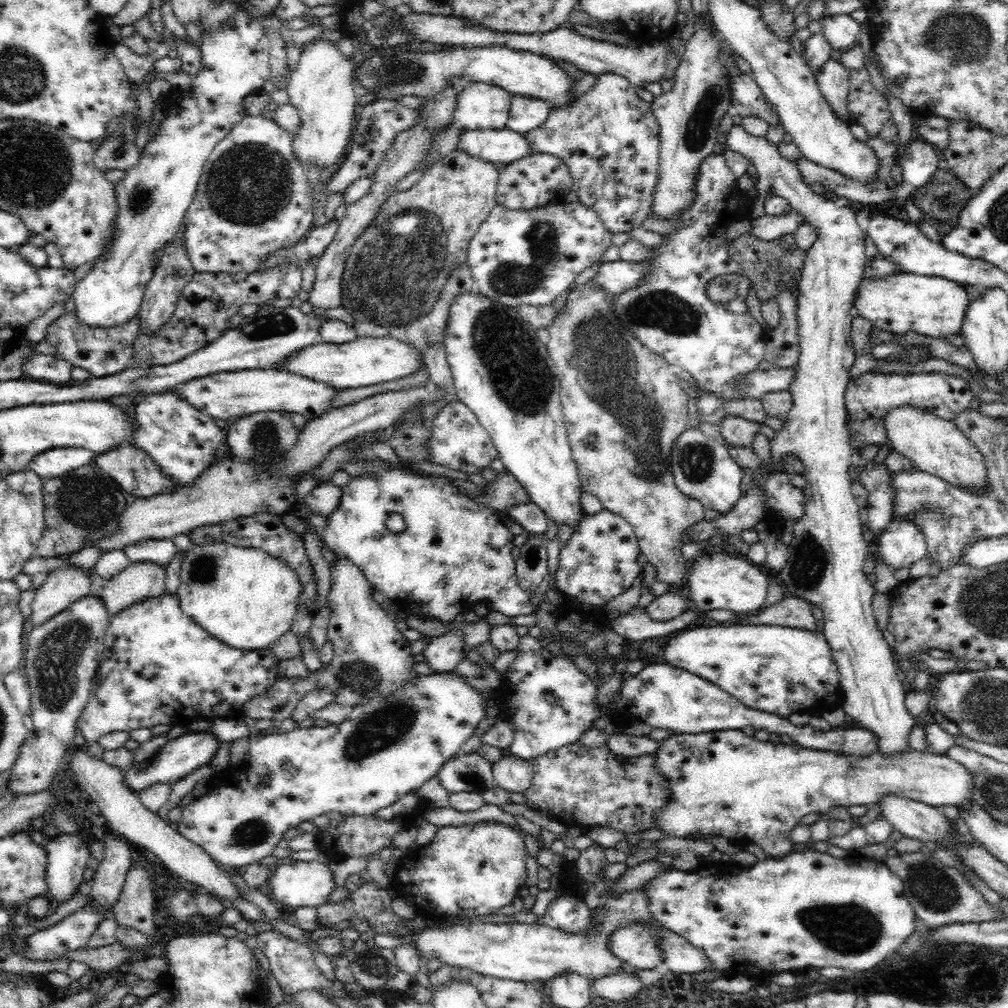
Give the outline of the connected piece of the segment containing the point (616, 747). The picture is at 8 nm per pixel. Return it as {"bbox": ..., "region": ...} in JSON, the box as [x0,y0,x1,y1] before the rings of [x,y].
{"bbox":[606,733,660,757],"region":[[[615,733],[607,736],[606,746],[611,753],[623,757],[639,757],[643,755],[654,755],[660,747],[660,743],[650,739],[649,736],[638,736],[633,734]]]}

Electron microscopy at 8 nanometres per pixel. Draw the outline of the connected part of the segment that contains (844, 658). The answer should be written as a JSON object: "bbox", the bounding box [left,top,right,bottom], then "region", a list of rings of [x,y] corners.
{"bbox":[725,125,914,758],"region":[[[733,125],[726,134],[725,144],[728,148],[745,156],[756,169],[757,197],[760,205],[770,197],[785,198],[794,211],[798,211],[806,223],[817,229],[816,242],[807,250],[802,273],[796,290],[796,322],[798,323],[798,360],[794,366],[794,378],[788,384],[792,397],[792,406],[784,427],[778,436],[770,440],[772,458],[779,463],[784,453],[794,453],[803,465],[802,476],[806,479],[803,488],[805,497],[805,514],[800,522],[793,524],[794,537],[786,556],[784,568],[778,571],[778,578],[784,590],[793,597],[804,599],[811,605],[822,609],[823,635],[831,648],[832,656],[839,669],[840,688],[842,688],[842,707],[845,714],[852,716],[857,726],[871,730],[878,737],[878,751],[885,758],[903,754],[909,748],[908,732],[914,726],[914,717],[908,713],[904,698],[908,692],[901,674],[892,659],[892,651],[882,637],[882,631],[876,627],[872,614],[872,602],[877,592],[874,584],[868,580],[868,574],[862,569],[864,561],[871,556],[871,544],[868,542],[866,528],[863,524],[863,511],[858,507],[851,490],[849,470],[856,461],[849,441],[847,429],[847,410],[845,390],[851,379],[848,375],[854,362],[854,349],[850,337],[853,318],[853,303],[857,288],[862,281],[863,271],[867,264],[864,249],[865,233],[858,228],[854,211],[848,207],[838,208],[832,199],[824,200],[810,190],[810,185],[800,176],[796,164],[778,153],[777,145],[766,138],[758,138],[746,132],[740,125]]]}

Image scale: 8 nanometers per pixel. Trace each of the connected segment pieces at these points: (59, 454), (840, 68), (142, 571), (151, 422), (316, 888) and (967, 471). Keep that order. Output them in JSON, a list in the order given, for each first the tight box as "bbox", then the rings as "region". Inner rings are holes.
[{"bbox":[24,448,95,480],"region":[[[53,448],[36,455],[24,471],[32,470],[41,480],[57,478],[76,468],[93,465],[95,455],[85,448]]]},{"bbox":[817,59,850,123],"region":[[[833,59],[824,63],[821,73],[817,76],[817,83],[822,96],[829,102],[836,117],[844,123],[849,118],[846,98],[850,86],[850,69]]]},{"bbox":[91,562,166,616],"region":[[[131,562],[126,570],[122,570],[112,578],[102,578],[96,572],[91,574],[91,594],[104,601],[110,616],[118,614],[145,599],[158,597],[166,593],[166,567],[155,562]]]},{"bbox":[131,390,225,488],"region":[[[172,390],[142,395],[134,403],[131,413],[135,427],[133,444],[149,454],[149,459],[176,488],[195,483],[211,466],[216,448],[225,439],[224,429],[218,427],[210,415],[200,412]]]},{"bbox":[266,860,335,908],"region":[[[304,860],[279,861],[266,883],[275,900],[294,908],[322,907],[335,885],[326,863]]]},{"bbox":[884,406,986,489],"region":[[[901,406],[886,413],[884,424],[893,450],[912,461],[917,470],[939,477],[947,484],[963,486],[963,489],[986,488],[984,457],[973,442],[956,428],[953,421],[938,418],[922,409]]]}]

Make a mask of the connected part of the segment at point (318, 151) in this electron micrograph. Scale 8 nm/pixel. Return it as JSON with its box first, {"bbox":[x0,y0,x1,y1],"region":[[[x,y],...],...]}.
{"bbox":[286,43,357,168],"region":[[[308,43],[307,47],[302,48],[298,66],[291,72],[286,90],[291,104],[296,107],[301,119],[301,126],[294,135],[292,148],[294,154],[305,166],[316,162],[316,166],[326,168],[326,166],[334,164],[338,158],[345,156],[353,132],[350,128],[354,128],[350,124],[354,120],[354,102],[357,99],[357,96],[354,96],[355,86],[352,84],[353,70],[352,62],[348,61],[334,44]]]}

